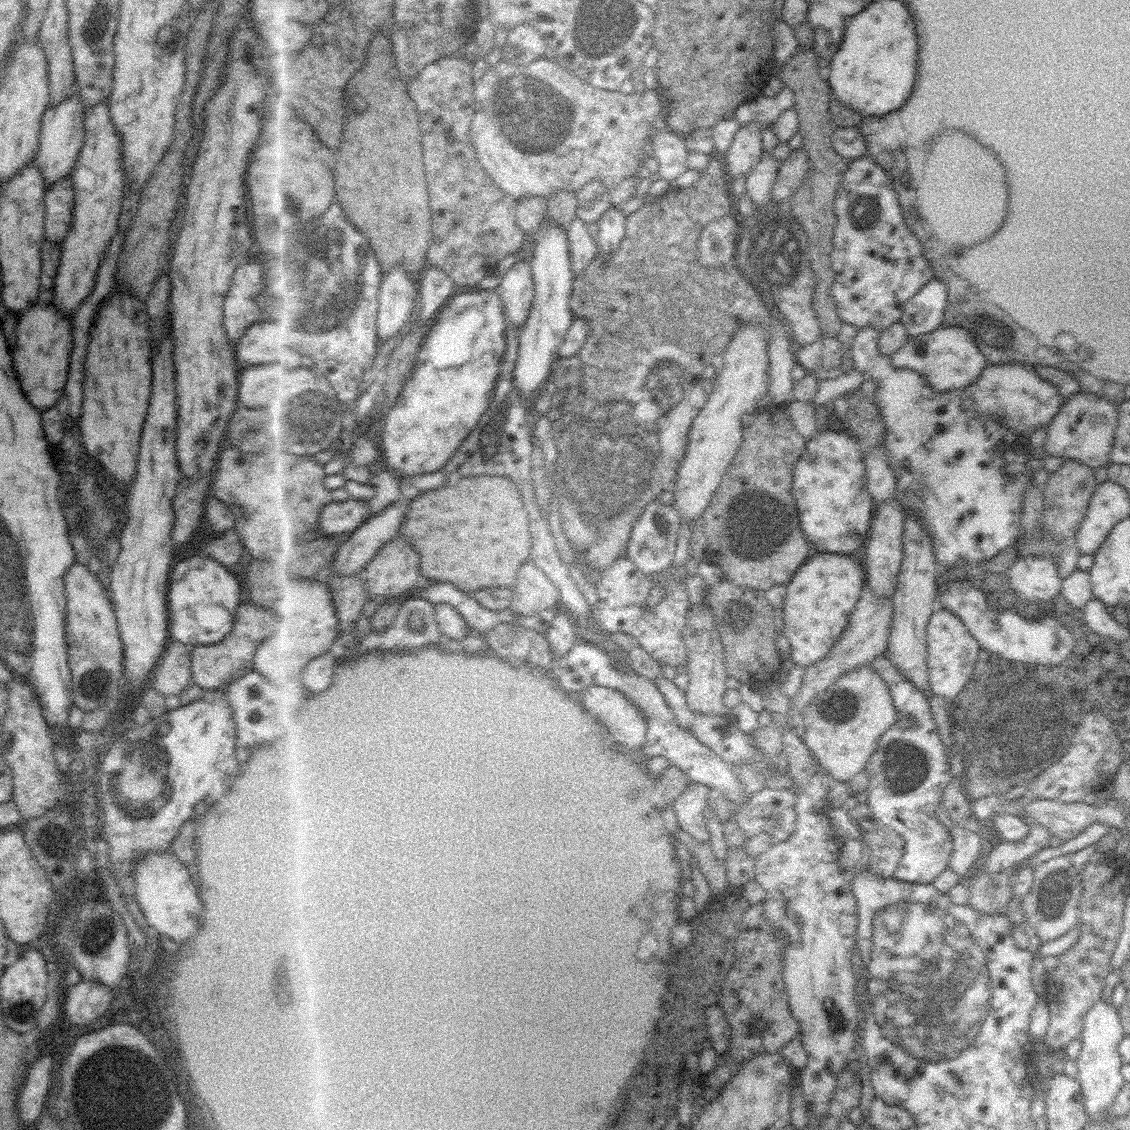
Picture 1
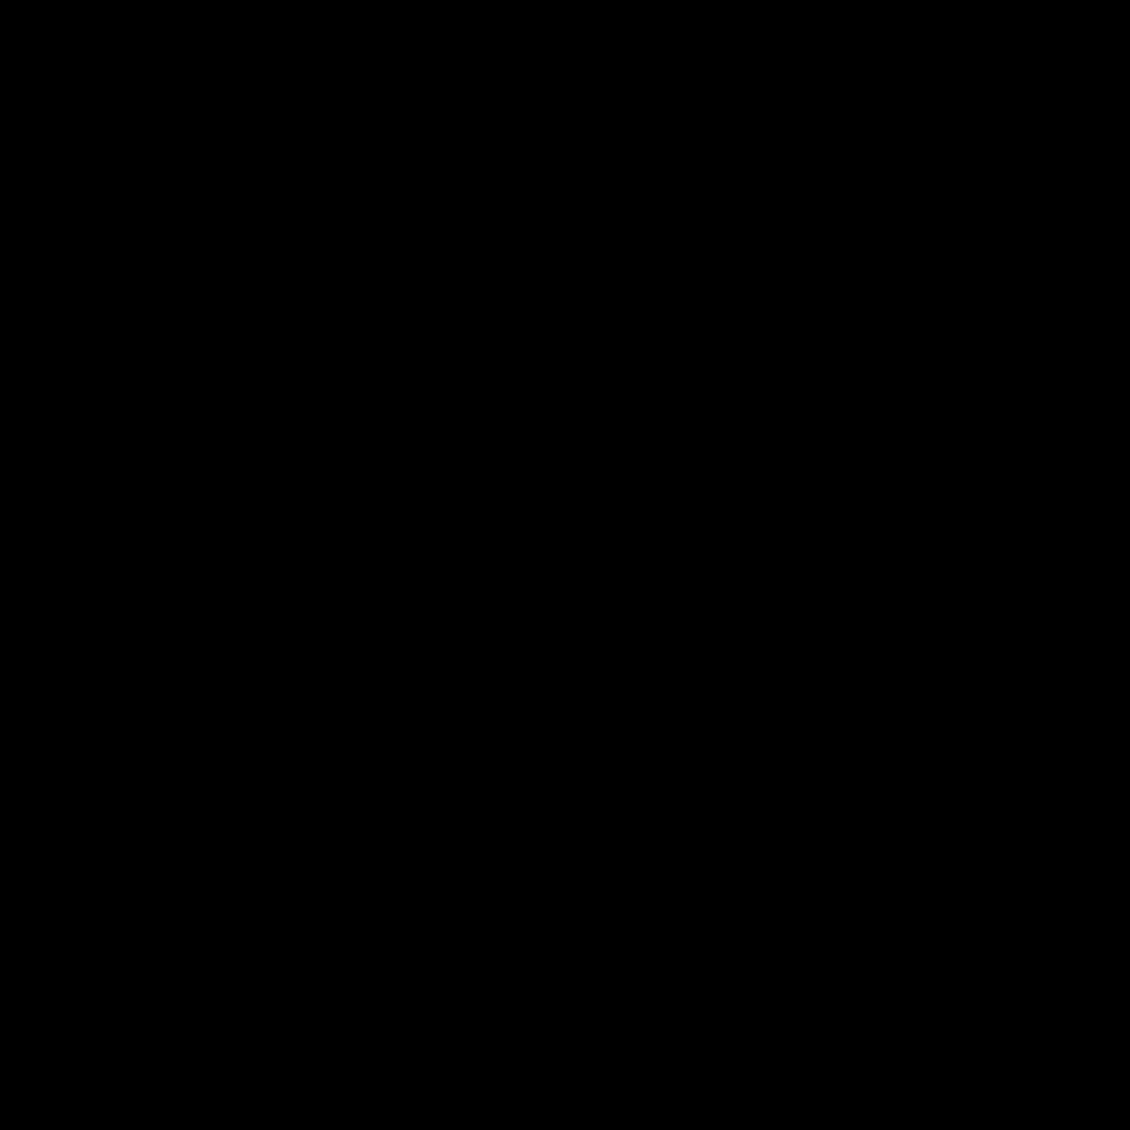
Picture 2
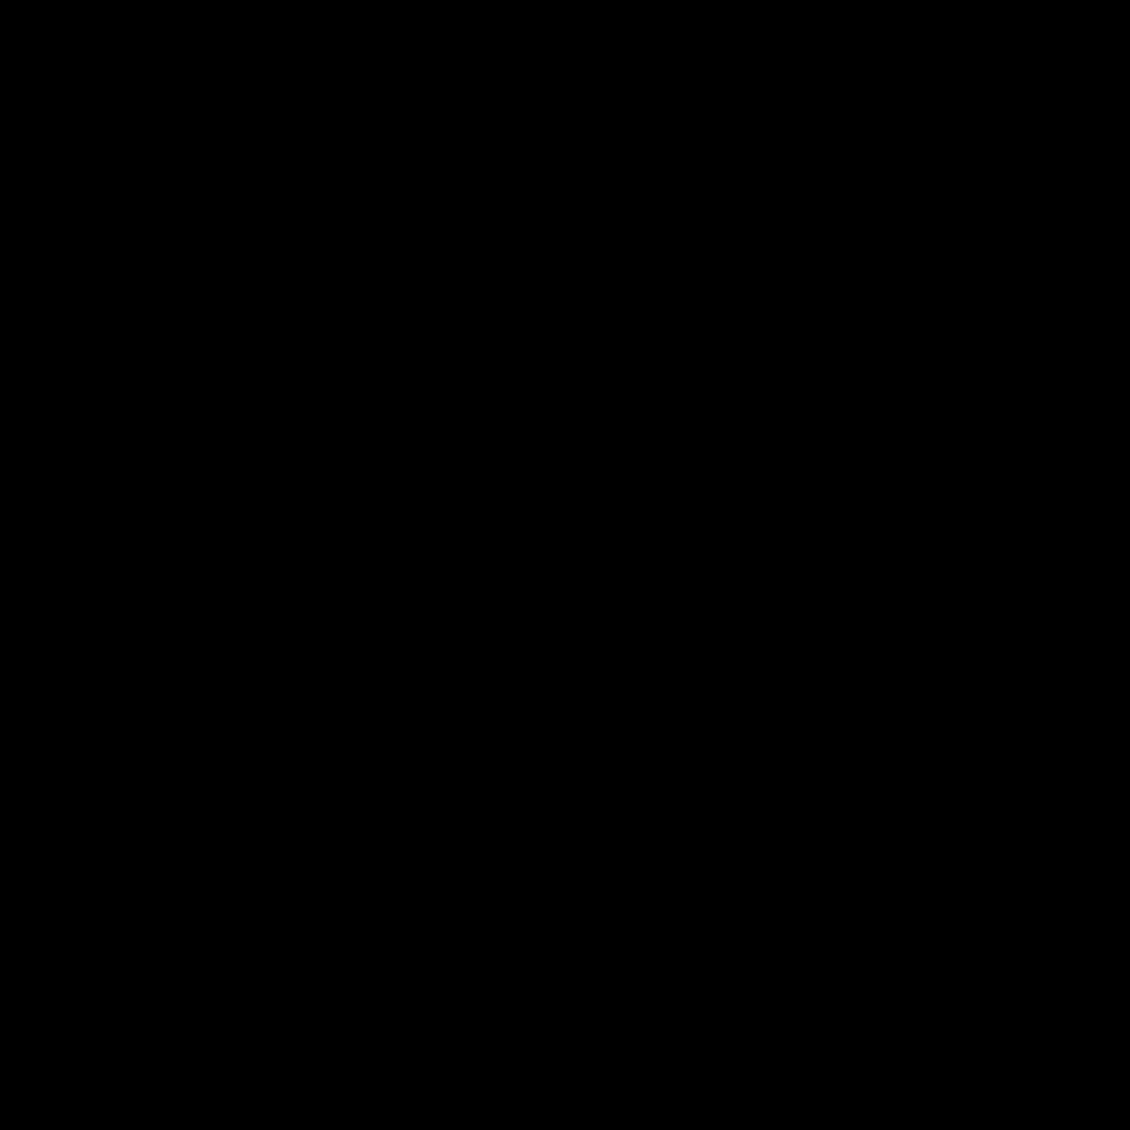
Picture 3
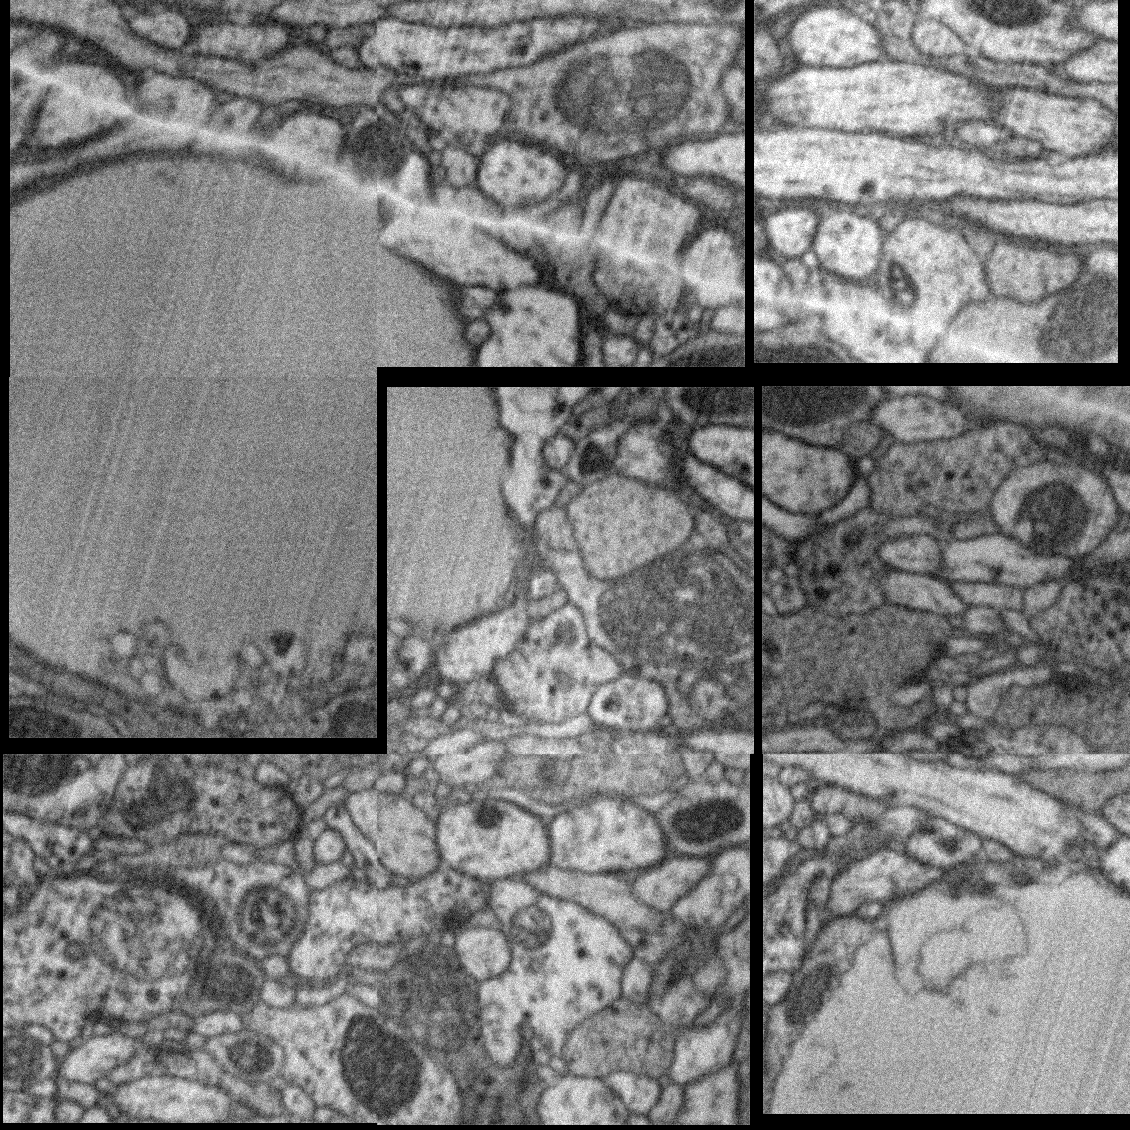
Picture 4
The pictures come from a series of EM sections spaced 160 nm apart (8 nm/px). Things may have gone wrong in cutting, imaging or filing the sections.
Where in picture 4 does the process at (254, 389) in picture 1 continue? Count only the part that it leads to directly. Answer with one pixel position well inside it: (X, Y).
(758, 279)

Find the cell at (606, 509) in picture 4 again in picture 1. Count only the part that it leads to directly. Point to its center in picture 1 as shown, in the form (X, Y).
(492, 528)

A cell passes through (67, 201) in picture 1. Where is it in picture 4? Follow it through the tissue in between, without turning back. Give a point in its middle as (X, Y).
(932, 38)

